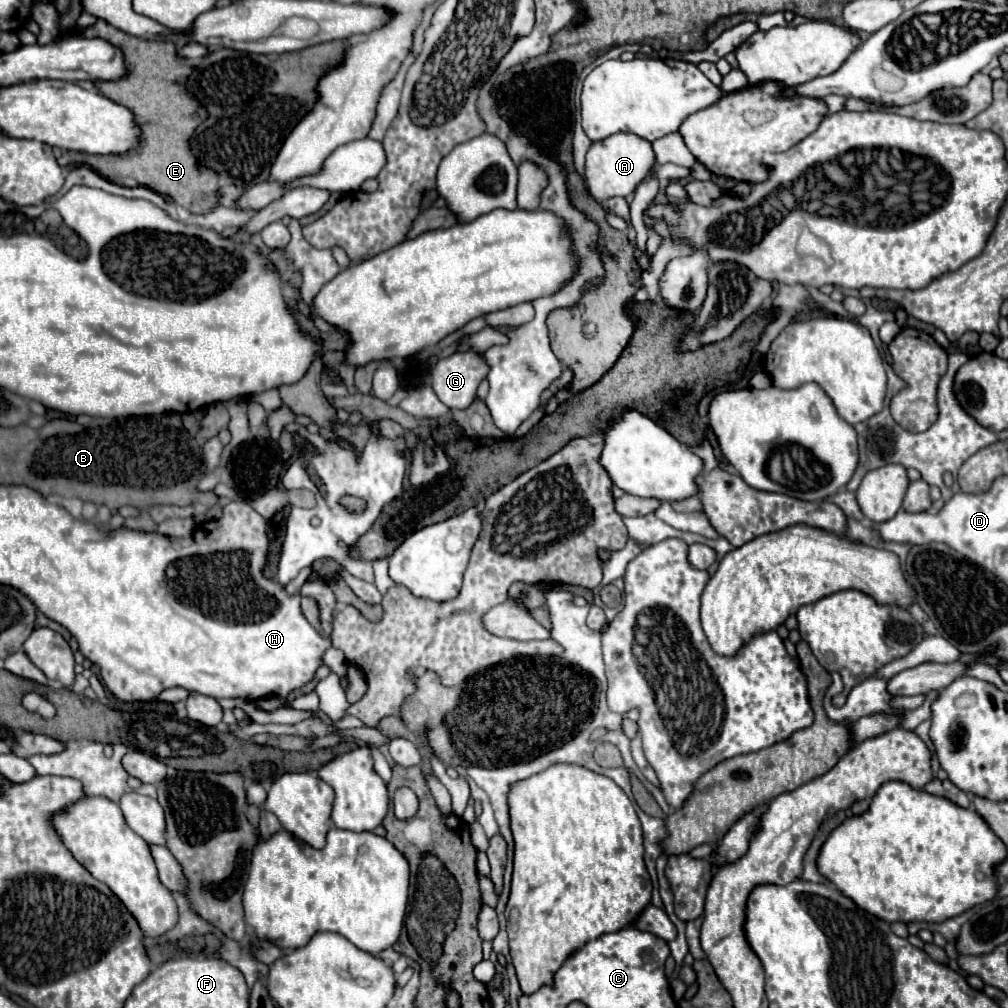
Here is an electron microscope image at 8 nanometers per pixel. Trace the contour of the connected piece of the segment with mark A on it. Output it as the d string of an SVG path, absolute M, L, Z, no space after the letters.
M614 134L606 140L594 142L586 154L588 192L598 202L604 202L612 196L628 196L652 172L654 164L656 164L656 154L652 150L652 144L636 134Z

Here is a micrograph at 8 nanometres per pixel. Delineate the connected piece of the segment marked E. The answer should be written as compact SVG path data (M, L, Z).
M98 20L94 26L82 30L82 34L88 38L100 36L124 52L128 76L114 82L98 82L98 88L106 98L124 104L136 114L136 122L142 128L142 144L138 150L132 150L124 156L92 156L66 152L66 162L86 164L108 180L132 178L136 184L148 186L158 194L172 198L176 204L194 214L212 212L218 206L218 174L210 168L202 168L200 172L196 156L190 148L192 132L208 118L208 112L204 110L204 106L200 106L200 102L196 102L196 98L192 98L192 94L188 94L188 90L180 82L174 82L176 78L188 80L188 74L192 72L190 66L182 66L184 60L178 56L178 46L170 40L150 40L124 34L104 20Z

